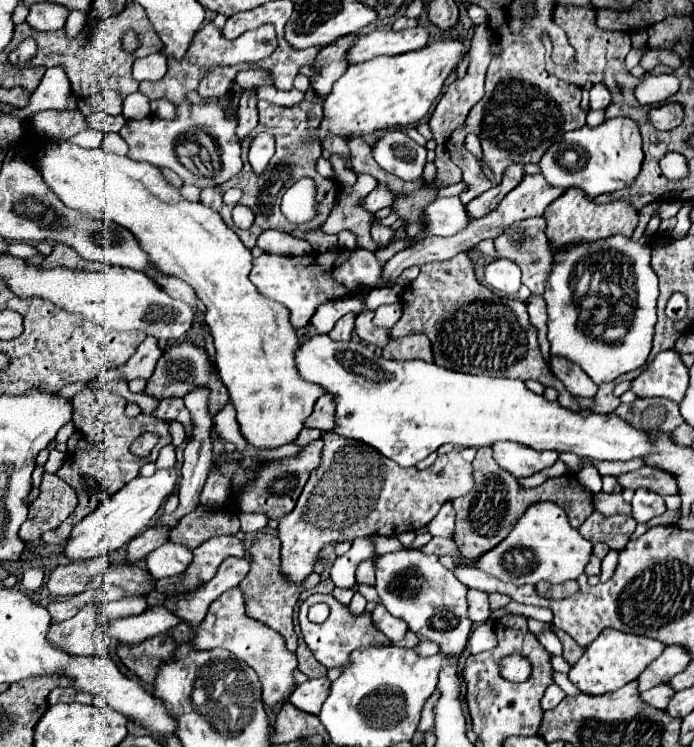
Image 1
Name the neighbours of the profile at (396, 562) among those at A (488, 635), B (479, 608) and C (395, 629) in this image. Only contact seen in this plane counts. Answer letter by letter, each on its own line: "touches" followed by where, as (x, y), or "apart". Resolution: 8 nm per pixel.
A: touches (466, 642)
B: touches (467, 609)
C: touches (395, 615)

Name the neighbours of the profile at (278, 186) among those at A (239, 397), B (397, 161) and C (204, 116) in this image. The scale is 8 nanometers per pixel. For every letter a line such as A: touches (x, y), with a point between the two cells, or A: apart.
A: touches (228, 226)
B: apart
C: touches (238, 172)

